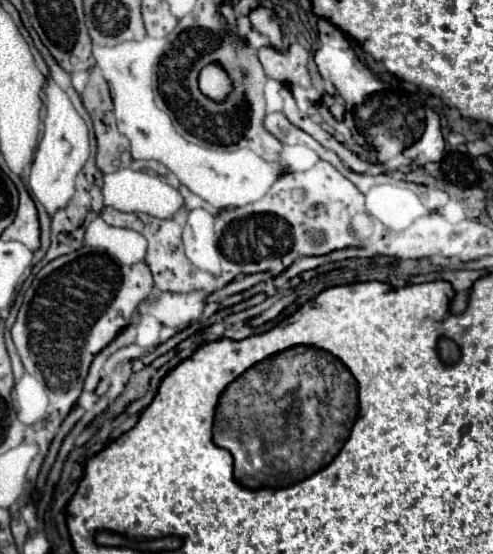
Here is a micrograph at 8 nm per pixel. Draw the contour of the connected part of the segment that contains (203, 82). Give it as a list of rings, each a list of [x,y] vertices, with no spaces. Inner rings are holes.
[[[210,63],[200,71],[198,87],[214,103],[224,103],[226,97],[234,91],[234,81],[230,75],[226,75],[226,69],[220,63]]]

